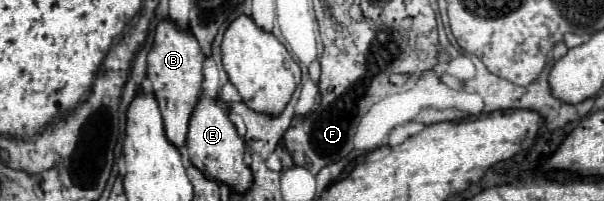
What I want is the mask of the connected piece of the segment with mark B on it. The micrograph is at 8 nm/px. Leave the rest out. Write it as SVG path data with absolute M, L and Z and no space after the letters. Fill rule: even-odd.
M163 19L157 25L155 41L147 55L147 77L153 83L153 93L161 107L167 139L177 147L185 143L191 113L195 109L197 99L201 97L201 81L203 81L201 61L203 61L203 51L189 29L179 27L171 19Z

